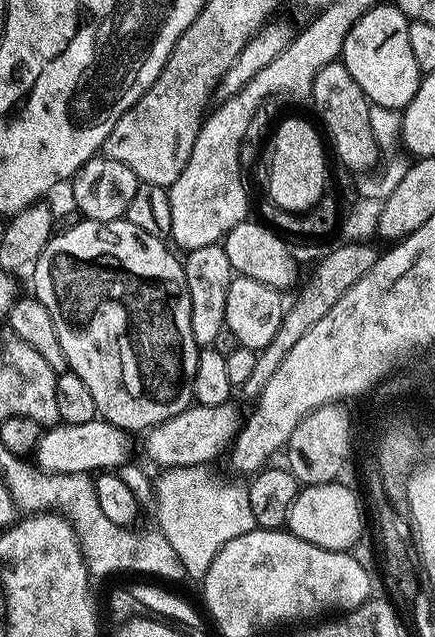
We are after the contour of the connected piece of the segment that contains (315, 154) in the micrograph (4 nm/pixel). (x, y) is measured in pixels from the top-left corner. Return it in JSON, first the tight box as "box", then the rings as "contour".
{"box":[266,118,327,212],"contour":[[[286,118],[274,130],[274,151],[270,154],[270,175],[266,178],[266,186],[270,189],[269,201],[285,210],[301,212],[312,208],[312,204],[327,193],[327,147],[319,127],[315,126],[306,118]]]}

